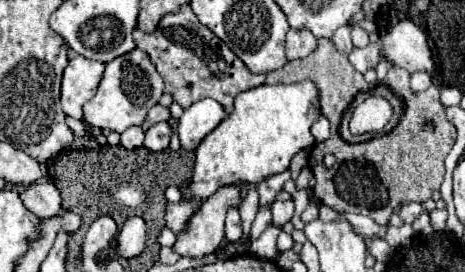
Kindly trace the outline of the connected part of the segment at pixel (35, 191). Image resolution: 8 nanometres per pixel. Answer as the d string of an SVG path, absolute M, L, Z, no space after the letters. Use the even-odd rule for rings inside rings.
M36 182L22 190L22 200L28 210L36 212L40 218L52 218L62 212L60 192L52 182Z

